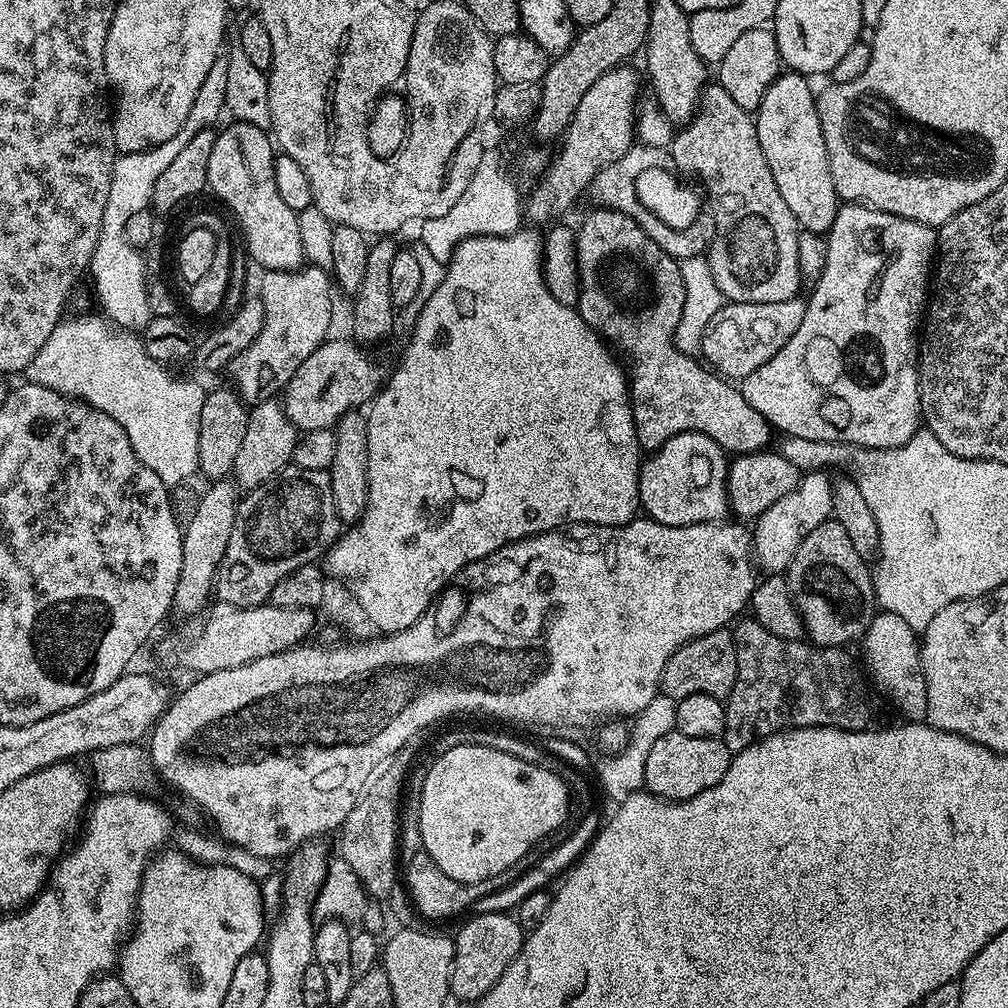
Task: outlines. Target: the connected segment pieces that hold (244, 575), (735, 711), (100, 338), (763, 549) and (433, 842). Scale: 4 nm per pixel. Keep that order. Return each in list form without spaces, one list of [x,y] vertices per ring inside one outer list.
[[[289,466],[270,484],[253,488],[236,506],[234,530],[214,577],[217,601],[253,608],[273,599],[281,577],[303,564],[319,561],[336,543],[342,521],[334,506],[327,471]]]
[[[737,619],[731,629],[736,647],[736,681],[732,693],[726,697],[726,726],[722,737],[729,752],[741,752],[765,736],[786,732],[789,728],[841,728],[847,732],[862,732],[869,727],[866,676],[857,657],[855,660],[848,653],[851,651],[817,648],[803,639],[778,638],[778,634],[770,634],[756,619],[744,619]]]
[[[96,316],[61,319],[60,324],[54,326],[54,334],[46,338],[42,350],[38,350],[34,358],[30,358],[22,373],[23,379],[30,384],[46,386],[74,400],[83,400],[91,408],[97,408],[99,412],[105,412],[110,418],[114,418],[130,438],[134,454],[138,454],[140,461],[150,466],[150,470],[154,470],[154,474],[158,474],[164,484],[175,486],[190,479],[192,475],[195,477],[198,472],[198,426],[206,388],[192,380],[179,380],[178,377],[171,376],[168,373],[171,371],[165,365],[146,354],[143,339],[139,335],[119,332],[116,329],[119,327]]]
[[[805,471],[800,477],[798,486],[794,486],[794,490],[790,490],[790,494],[786,494],[786,498],[778,498],[778,502],[774,502],[774,506],[770,506],[770,510],[766,510],[762,515],[755,517],[754,524],[756,524],[756,528],[753,527],[751,529],[752,551],[755,563],[761,569],[764,567],[765,573],[787,573],[790,562],[798,550],[798,546],[802,546],[802,538],[806,538],[806,534],[810,534],[810,530],[814,530],[814,526],[822,526],[822,522],[826,522],[832,516],[833,481],[831,479],[828,480],[827,474],[824,473],[827,471],[816,471],[820,472]]]
[[[463,744],[443,749],[441,756],[428,768],[420,788],[420,845],[442,874],[450,874],[454,882],[469,884],[494,878],[517,867],[527,852],[531,853],[541,840],[556,833],[558,826],[569,819],[570,789],[558,774],[530,766],[514,754],[494,750],[481,744]]]

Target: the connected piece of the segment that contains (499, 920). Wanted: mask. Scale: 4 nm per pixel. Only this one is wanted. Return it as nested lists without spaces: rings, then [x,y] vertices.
[[[508,912],[472,914],[464,922],[465,924],[454,932],[456,945],[448,991],[455,999],[457,996],[460,1000],[475,1002],[492,989],[494,982],[502,978],[506,966],[514,962],[520,947],[524,945],[526,932],[515,915]]]

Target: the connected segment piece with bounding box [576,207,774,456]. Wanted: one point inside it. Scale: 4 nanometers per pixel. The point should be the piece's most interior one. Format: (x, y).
(631, 292)

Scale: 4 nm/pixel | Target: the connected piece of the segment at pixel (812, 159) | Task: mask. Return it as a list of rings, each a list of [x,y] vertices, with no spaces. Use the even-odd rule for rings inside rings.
[[[791,70],[777,76],[770,90],[766,90],[766,98],[762,98],[754,119],[758,130],[758,146],[762,146],[762,154],[766,154],[766,166],[770,166],[770,174],[774,174],[778,194],[782,194],[786,206],[790,206],[790,214],[794,214],[803,231],[826,234],[830,226],[834,226],[838,197],[834,190],[834,178],[830,174],[830,162],[822,138],[822,126],[818,122],[817,93],[812,92],[808,83],[810,80],[807,75]]]

